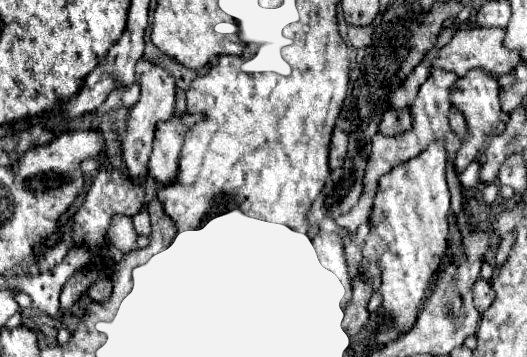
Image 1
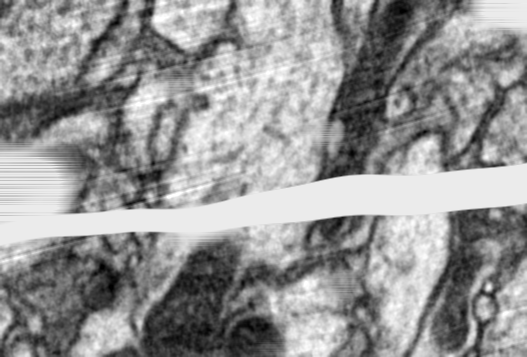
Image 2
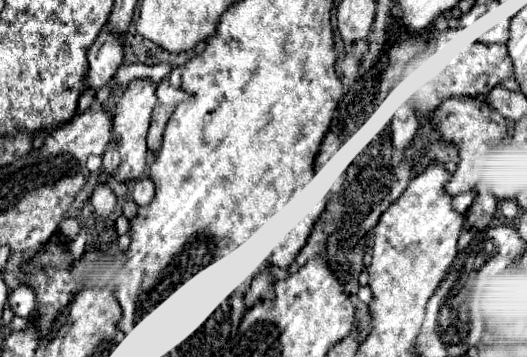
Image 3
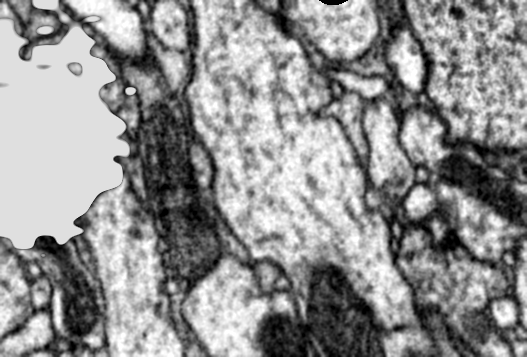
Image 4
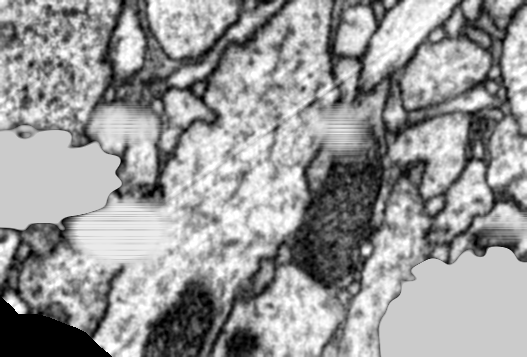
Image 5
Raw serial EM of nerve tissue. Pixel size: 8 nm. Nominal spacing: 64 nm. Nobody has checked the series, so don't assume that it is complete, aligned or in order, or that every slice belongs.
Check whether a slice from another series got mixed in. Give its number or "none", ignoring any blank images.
none

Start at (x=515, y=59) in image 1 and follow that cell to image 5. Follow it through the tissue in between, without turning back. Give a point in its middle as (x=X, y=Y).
(x=443, y=70)

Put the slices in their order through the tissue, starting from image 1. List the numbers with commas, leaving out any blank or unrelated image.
1, 2, 3, 4, 5

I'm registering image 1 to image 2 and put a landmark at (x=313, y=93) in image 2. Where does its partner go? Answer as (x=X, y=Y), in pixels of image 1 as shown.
(x=314, y=105)

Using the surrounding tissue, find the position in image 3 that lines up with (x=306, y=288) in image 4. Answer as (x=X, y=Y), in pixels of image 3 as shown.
(x=232, y=302)

